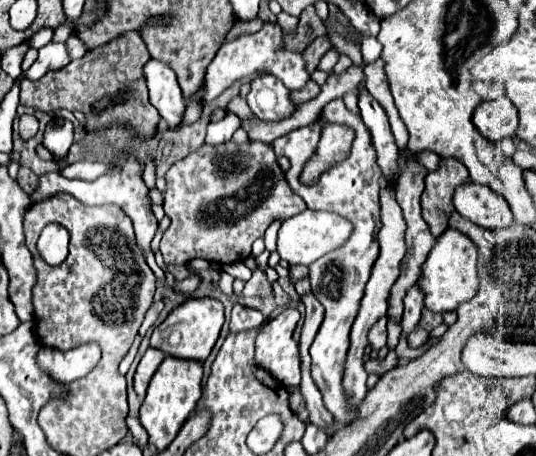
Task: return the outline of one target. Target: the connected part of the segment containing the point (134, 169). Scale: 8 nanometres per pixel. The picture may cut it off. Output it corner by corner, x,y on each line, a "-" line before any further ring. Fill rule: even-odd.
126,155
126,157
120,157
118,161
114,161
108,169
106,175
94,179
94,181
82,181
82,179
66,179
62,175
54,175
54,173
46,173
40,177
40,185
38,185
38,191
32,193
32,201
42,201
46,197
52,197
54,193
70,193
74,197
78,197
78,201
82,201
84,205
104,205
104,203
114,203
114,205
120,205
124,209
124,213
132,219
134,223
134,231
136,231
136,241
142,249
150,249
150,241
156,233
156,227
158,227
158,221
152,213
152,201
150,201
150,195
148,195
148,187
142,179
142,163
136,161
134,155

